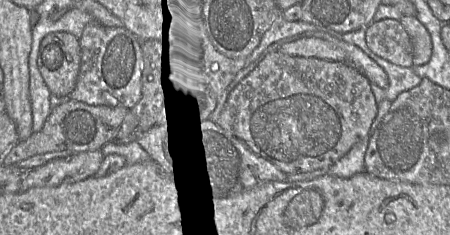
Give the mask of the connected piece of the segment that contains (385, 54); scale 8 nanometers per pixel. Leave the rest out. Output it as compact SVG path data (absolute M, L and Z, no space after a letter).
M384 18L373 21L365 30L370 50L385 60L402 66L413 67L413 44L400 21Z

